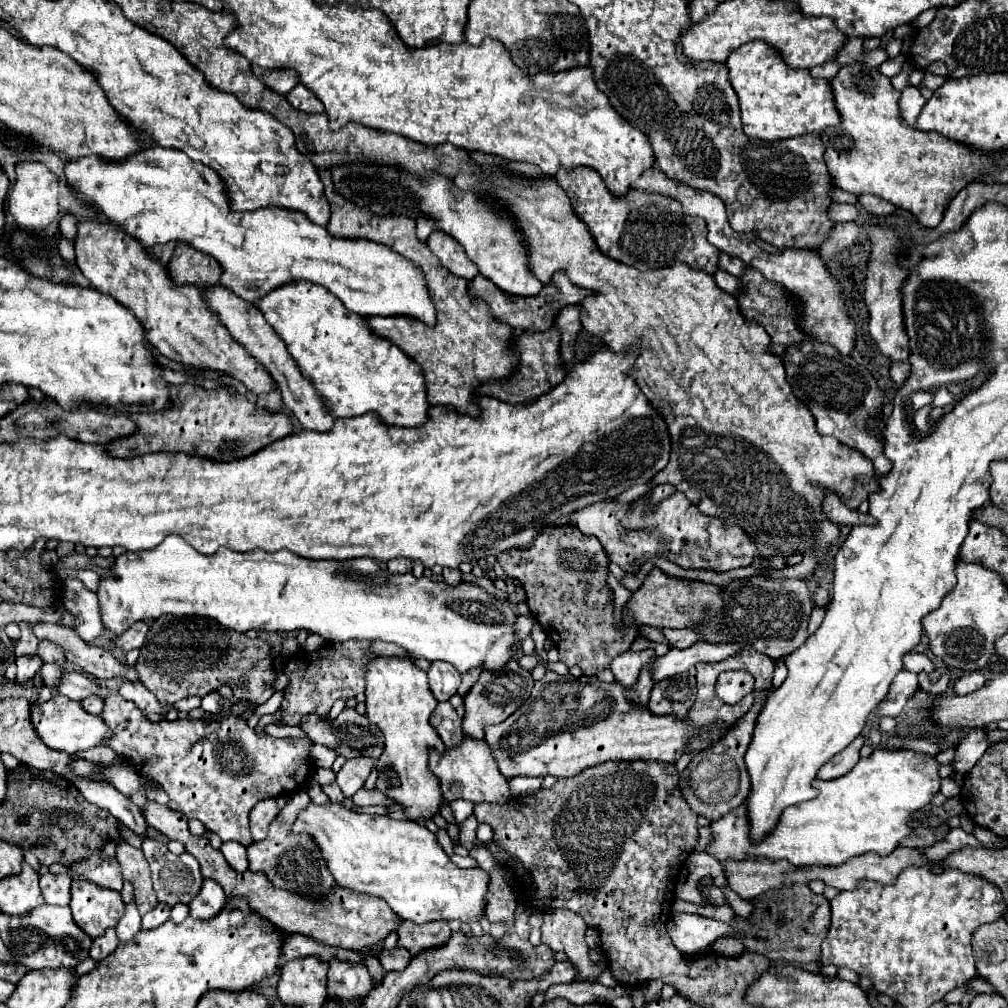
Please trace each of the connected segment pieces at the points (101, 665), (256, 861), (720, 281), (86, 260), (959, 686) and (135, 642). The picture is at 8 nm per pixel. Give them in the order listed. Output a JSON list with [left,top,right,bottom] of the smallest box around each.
[[32,624,138,682],[248,790,334,896],[714,270,740,296],[74,222,278,394],[954,672,986,696],[116,622,148,652]]

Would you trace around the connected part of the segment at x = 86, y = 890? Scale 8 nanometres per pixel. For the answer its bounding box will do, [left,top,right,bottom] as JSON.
[70,880,124,938]

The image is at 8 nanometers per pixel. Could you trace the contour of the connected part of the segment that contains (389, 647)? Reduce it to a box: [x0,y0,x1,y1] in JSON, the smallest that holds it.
[370,640,406,656]

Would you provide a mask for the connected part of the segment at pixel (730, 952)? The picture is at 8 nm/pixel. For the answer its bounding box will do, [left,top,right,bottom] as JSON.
[712,936,744,956]

